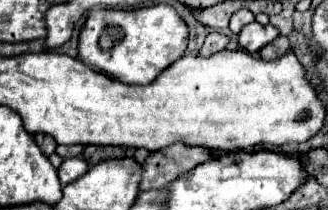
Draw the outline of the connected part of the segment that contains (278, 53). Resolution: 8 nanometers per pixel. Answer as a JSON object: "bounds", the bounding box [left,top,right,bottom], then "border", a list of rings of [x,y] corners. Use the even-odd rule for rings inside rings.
{"bounds":[260,35,292,61],"border":[[[278,35],[272,43],[268,43],[266,47],[262,47],[262,51],[260,51],[260,57],[264,59],[264,61],[272,61],[272,59],[278,59],[278,57],[282,57],[286,51],[290,51],[292,49],[292,43],[288,41],[288,37],[284,37],[284,35]]]}

